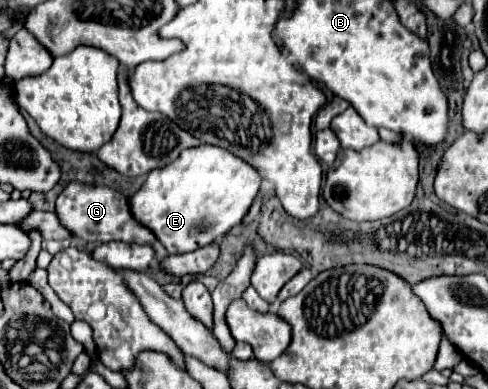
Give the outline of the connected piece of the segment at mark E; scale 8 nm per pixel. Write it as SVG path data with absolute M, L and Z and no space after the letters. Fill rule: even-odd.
M200 144L186 148L172 164L152 170L144 186L130 198L130 208L134 218L154 232L168 254L184 254L216 242L240 224L260 184L260 174L254 172L248 162L242 162L242 158L220 146Z

